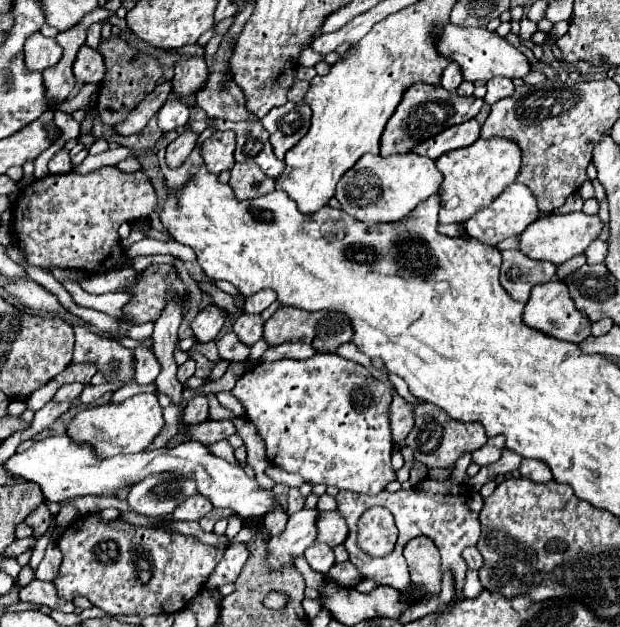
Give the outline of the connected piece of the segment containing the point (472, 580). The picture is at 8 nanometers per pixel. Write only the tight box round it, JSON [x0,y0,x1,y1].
[463,571,483,599]

